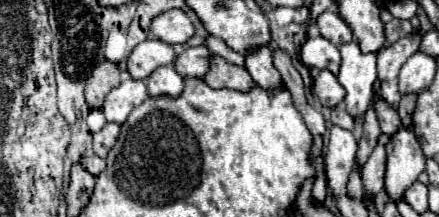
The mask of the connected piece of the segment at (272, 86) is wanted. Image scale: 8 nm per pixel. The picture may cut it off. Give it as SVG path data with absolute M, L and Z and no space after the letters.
M270 48L256 50L256 54L248 54L246 56L246 70L254 78L254 82L266 92L274 92L274 90L284 88L284 80L272 62Z

